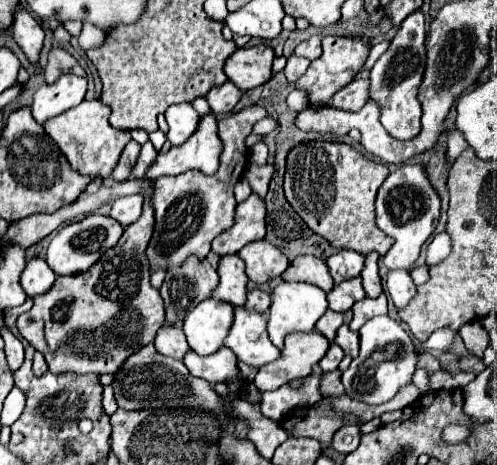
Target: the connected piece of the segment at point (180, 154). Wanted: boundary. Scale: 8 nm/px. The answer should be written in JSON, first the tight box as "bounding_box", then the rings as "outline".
{"bounding_box":[147,113,223,181],"outline":[[[215,113],[201,115],[197,131],[179,147],[171,147],[167,155],[159,155],[155,165],[147,171],[147,179],[155,181],[161,175],[177,175],[185,169],[199,169],[213,175],[219,169],[223,143],[217,135]]]}

